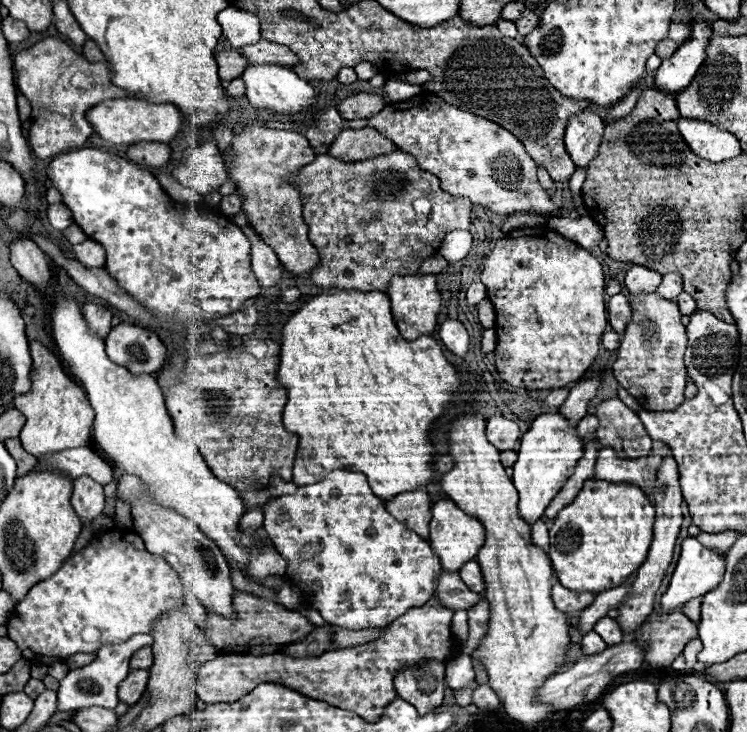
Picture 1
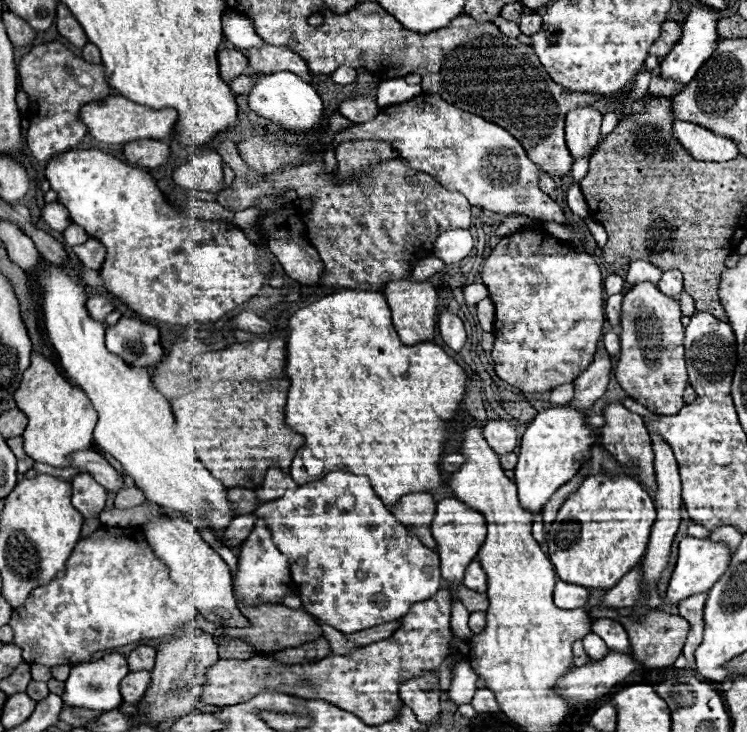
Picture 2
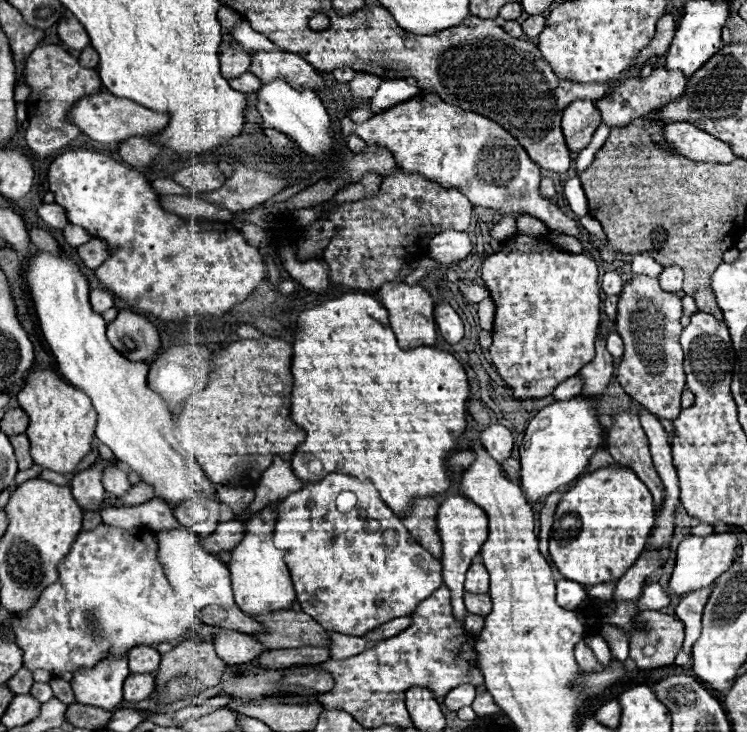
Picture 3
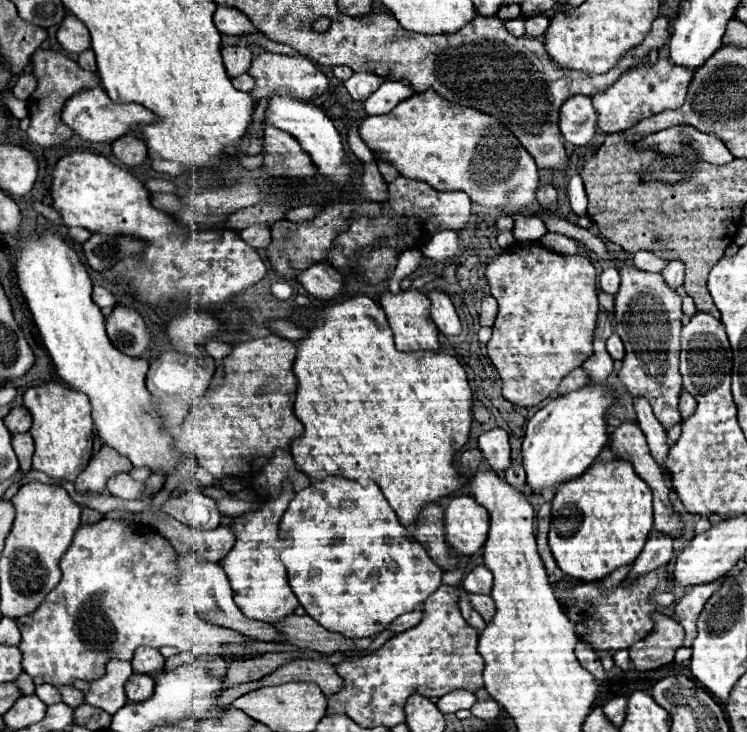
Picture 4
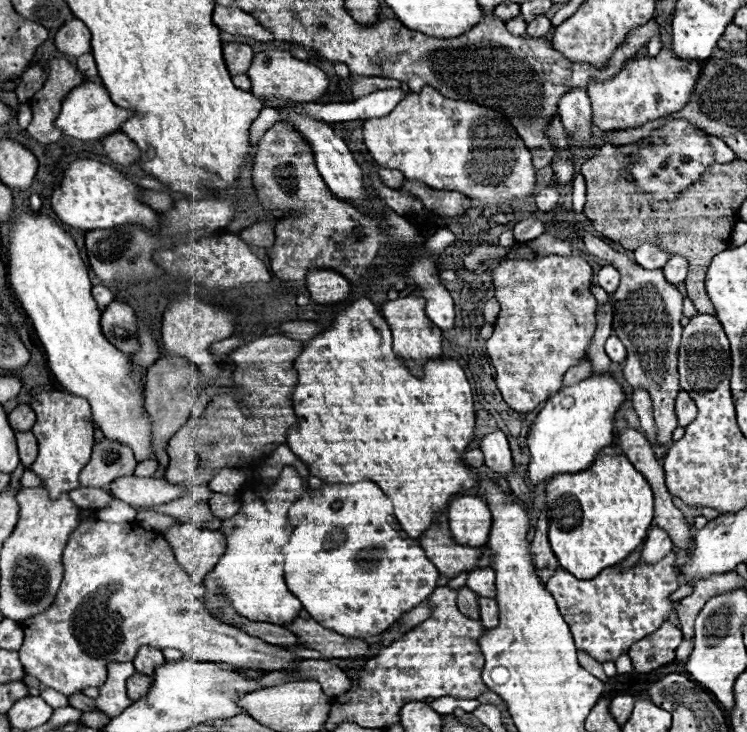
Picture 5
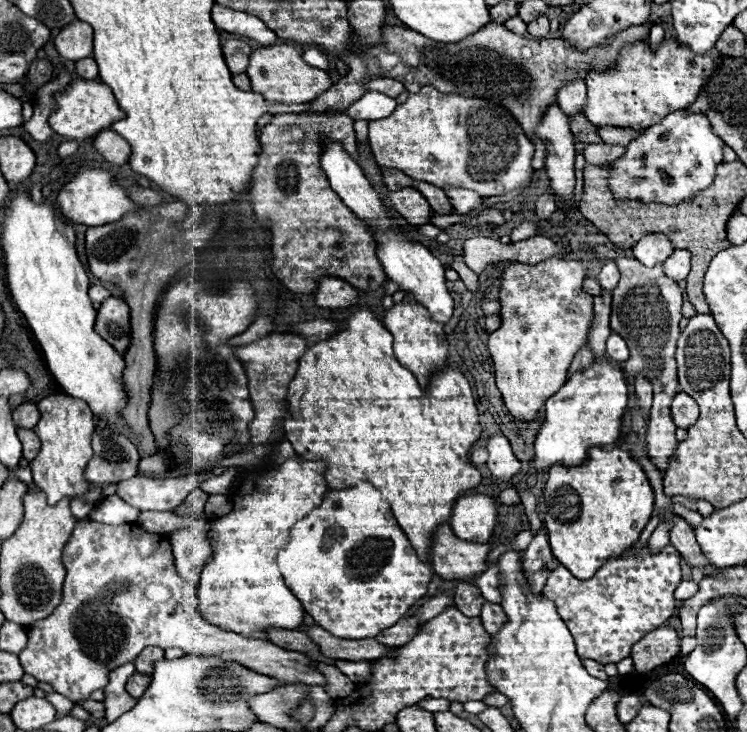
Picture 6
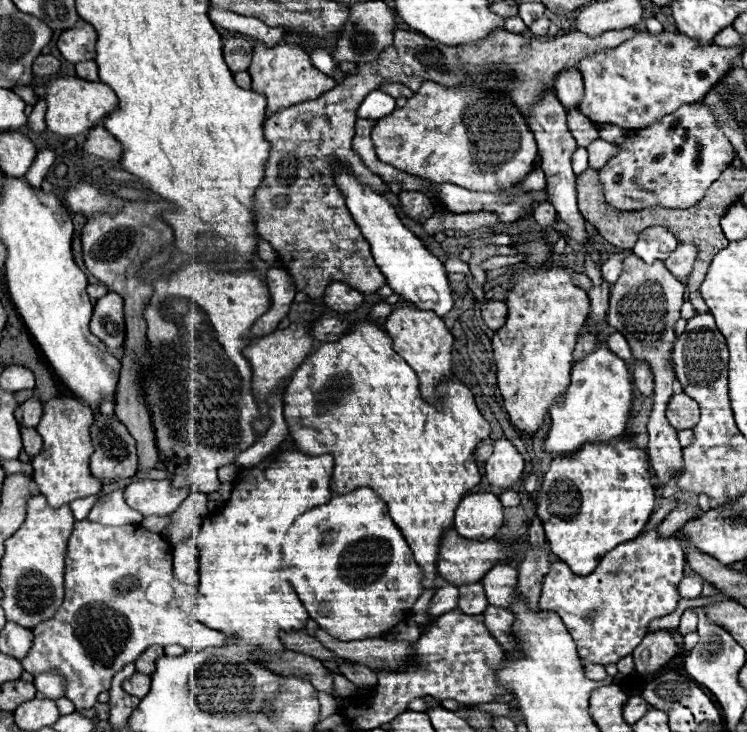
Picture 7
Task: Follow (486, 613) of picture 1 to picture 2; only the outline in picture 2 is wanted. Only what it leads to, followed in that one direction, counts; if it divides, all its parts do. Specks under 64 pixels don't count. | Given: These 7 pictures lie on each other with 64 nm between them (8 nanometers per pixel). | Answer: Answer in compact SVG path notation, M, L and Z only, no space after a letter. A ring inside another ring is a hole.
M470 612L470 630L474 634L480 634L486 626L486 612Z

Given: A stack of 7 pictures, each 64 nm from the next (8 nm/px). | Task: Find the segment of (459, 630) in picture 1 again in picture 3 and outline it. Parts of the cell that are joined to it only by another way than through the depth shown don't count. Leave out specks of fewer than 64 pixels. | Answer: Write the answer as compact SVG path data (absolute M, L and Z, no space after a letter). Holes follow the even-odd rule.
M452 496L448 500L444 500L440 504L438 510L438 536L442 540L442 576L444 576L444 584L450 588L452 592L452 608L454 608L454 616L458 618L458 622L464 622L466 616L466 608L464 608L464 576L466 570L472 564L472 558L480 552L482 544L486 542L488 536L488 518L484 514L482 508L478 508L474 502L462 498L462 496Z

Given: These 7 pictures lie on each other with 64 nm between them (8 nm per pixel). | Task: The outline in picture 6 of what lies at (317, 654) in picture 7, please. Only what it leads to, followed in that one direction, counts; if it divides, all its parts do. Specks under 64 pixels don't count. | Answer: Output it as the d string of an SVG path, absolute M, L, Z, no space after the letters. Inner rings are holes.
M266 628L266 636L276 646L282 646L286 650L296 652L318 652L318 646L300 630L284 630L284 628Z

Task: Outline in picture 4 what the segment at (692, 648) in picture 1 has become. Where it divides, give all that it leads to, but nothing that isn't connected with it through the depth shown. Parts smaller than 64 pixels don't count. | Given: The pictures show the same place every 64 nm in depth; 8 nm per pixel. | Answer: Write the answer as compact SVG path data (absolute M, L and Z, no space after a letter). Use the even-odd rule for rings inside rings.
M714 580L710 584L698 584L698 586L692 586L684 596L682 600L676 604L676 616L678 616L678 622L684 626L686 630L686 640L684 640L684 646L692 646L692 640L694 640L694 634L698 634L696 630L696 622L698 622L698 614L702 612L702 606L708 602L710 594L714 594L714 590L718 590L722 580Z

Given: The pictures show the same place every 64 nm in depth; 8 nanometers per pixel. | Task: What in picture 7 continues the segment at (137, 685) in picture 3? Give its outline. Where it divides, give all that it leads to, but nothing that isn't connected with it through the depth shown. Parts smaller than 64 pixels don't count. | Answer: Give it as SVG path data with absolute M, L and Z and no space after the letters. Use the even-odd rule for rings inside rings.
M134 674L122 684L122 688L132 696L144 698L148 694L148 690L150 690L150 678L146 678L146 674Z

